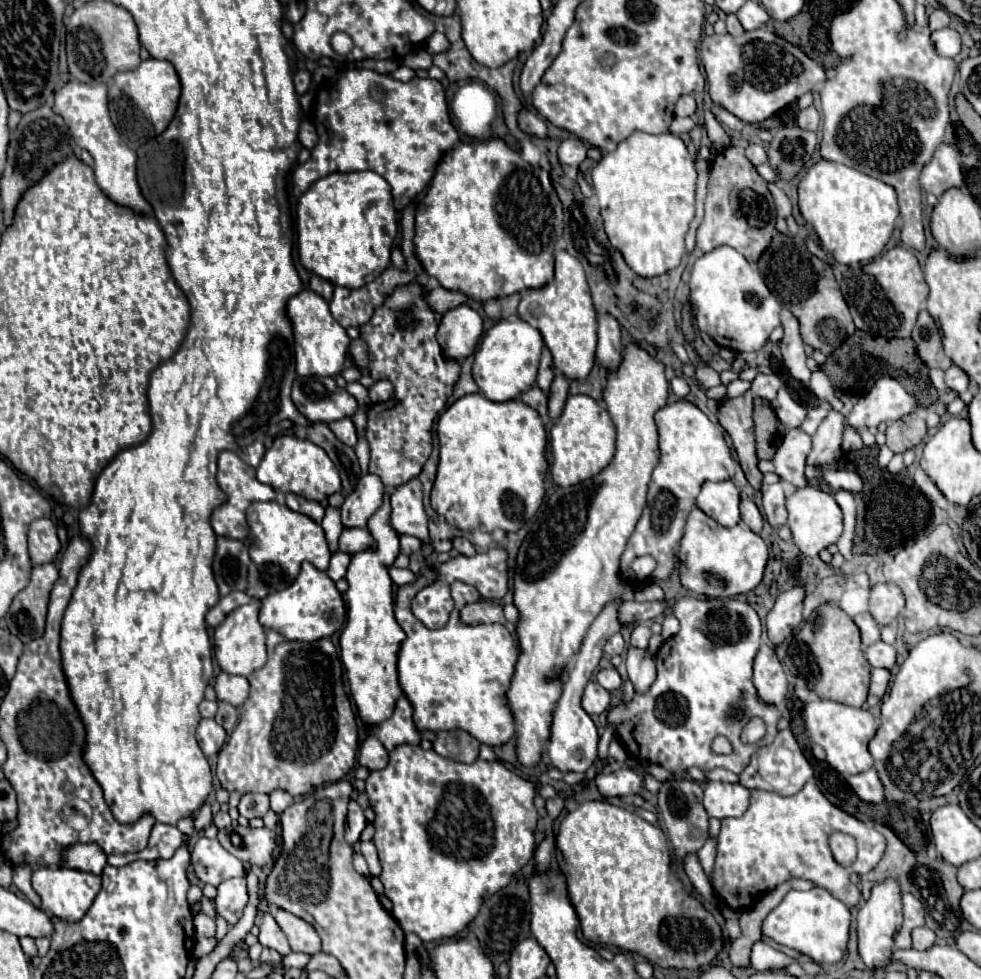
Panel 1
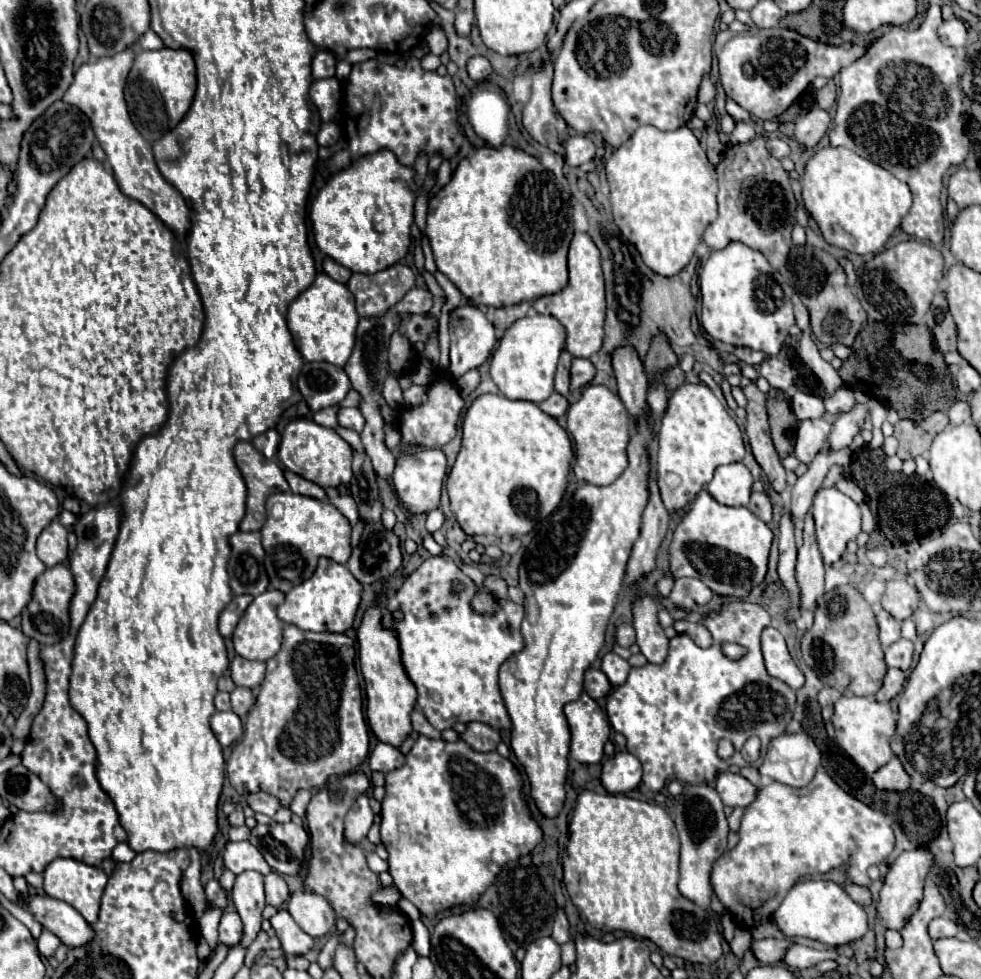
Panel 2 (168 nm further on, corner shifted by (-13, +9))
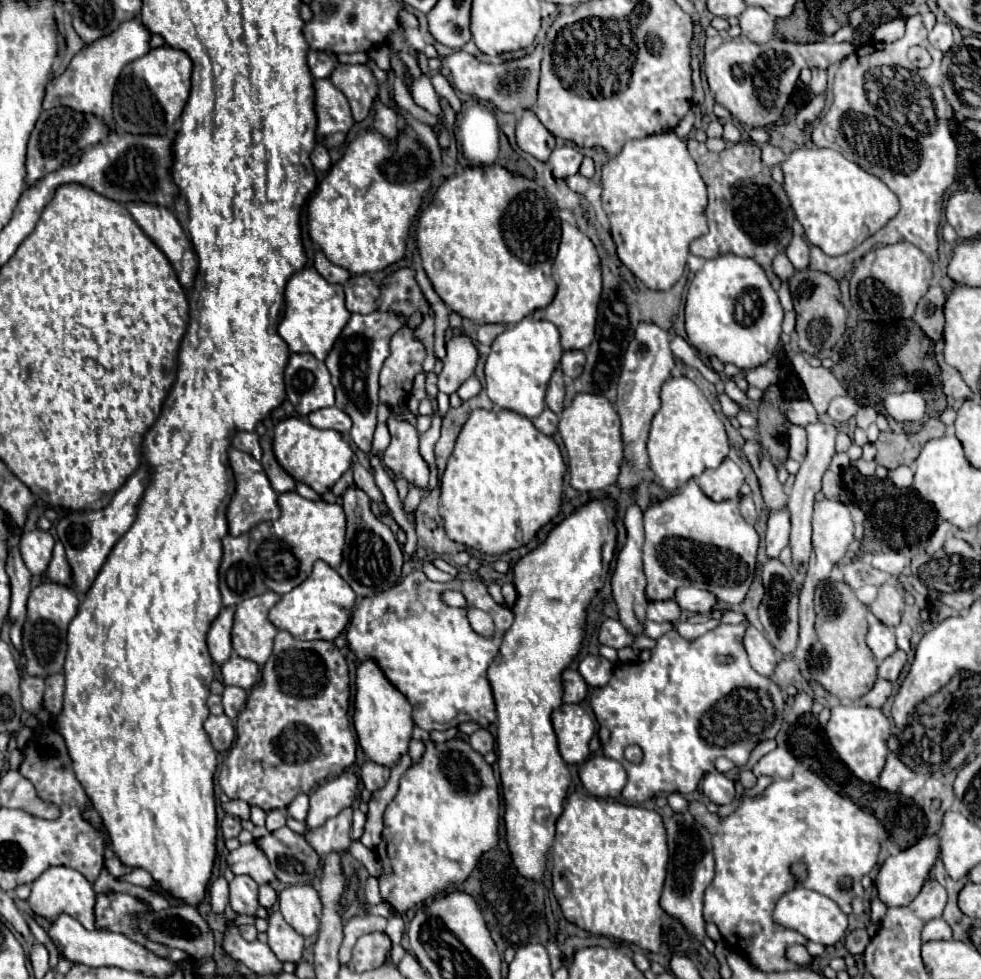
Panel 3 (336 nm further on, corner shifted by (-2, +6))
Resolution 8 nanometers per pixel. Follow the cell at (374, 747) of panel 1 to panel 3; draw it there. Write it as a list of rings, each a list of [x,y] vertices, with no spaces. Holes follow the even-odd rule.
[[[367,760],[361,766],[361,780],[363,780],[365,788],[371,790],[371,792],[379,790],[389,780],[389,774],[391,774],[391,770],[387,766],[381,766],[381,764],[373,762],[373,760]]]

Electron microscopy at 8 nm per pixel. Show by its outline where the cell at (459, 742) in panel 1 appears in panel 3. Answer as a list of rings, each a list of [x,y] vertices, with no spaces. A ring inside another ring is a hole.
[[[479,728],[477,732],[473,732],[473,734],[469,736],[469,744],[471,744],[471,748],[473,748],[475,752],[479,752],[479,754],[491,752],[491,750],[495,748],[495,740],[493,740],[493,736],[491,736],[485,728]]]

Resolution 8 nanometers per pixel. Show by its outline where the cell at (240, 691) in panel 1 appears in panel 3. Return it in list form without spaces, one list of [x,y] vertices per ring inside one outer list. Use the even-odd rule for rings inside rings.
[[[231,656],[221,666],[221,674],[223,674],[223,684],[239,686],[239,688],[249,690],[257,682],[259,666],[253,664],[251,660],[241,660],[239,656]]]

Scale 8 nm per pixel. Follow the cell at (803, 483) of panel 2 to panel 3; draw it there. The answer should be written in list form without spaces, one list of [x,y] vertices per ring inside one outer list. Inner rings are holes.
[[[789,508],[771,512],[767,522],[767,538],[765,538],[769,556],[779,556],[779,552],[789,544],[789,530],[791,530]]]

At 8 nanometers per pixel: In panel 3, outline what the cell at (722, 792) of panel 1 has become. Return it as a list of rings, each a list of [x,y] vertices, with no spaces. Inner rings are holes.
[[[709,772],[703,778],[703,794],[717,806],[731,804],[735,800],[735,782],[721,772]]]

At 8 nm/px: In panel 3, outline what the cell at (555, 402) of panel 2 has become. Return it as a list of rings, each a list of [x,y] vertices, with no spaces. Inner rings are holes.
[[[545,408],[545,410],[543,410],[539,416],[535,416],[531,422],[535,424],[535,428],[537,428],[537,430],[541,430],[541,432],[543,432],[543,434],[547,434],[547,436],[551,436],[551,434],[557,430],[559,416],[557,416],[553,410]]]

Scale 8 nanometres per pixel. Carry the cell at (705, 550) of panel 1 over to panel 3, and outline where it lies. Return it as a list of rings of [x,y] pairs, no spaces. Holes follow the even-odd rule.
[[[689,480],[685,488],[665,498],[659,504],[649,506],[645,512],[645,544],[643,544],[643,564],[647,576],[647,598],[649,600],[669,600],[675,588],[691,584],[715,594],[719,602],[741,604],[755,576],[755,558],[759,548],[759,534],[751,524],[743,520],[737,508],[737,500],[713,502],[709,500],[695,480]]]

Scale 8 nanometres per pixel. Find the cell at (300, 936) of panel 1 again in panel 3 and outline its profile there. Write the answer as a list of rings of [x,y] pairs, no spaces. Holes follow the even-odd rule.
[[[287,886],[279,894],[279,910],[287,924],[301,936],[313,936],[319,932],[321,922],[321,898],[313,886]]]

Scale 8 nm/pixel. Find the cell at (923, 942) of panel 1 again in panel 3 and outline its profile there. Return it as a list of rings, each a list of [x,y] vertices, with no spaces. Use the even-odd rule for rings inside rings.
[[[933,918],[933,920],[929,920],[923,926],[921,938],[923,938],[923,942],[929,942],[929,940],[951,940],[951,928],[949,928],[949,924],[945,924],[943,918]]]

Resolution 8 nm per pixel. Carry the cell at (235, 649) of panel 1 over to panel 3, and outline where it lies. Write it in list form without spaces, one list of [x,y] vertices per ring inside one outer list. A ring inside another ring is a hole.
[[[267,590],[255,598],[237,604],[231,632],[233,652],[237,656],[253,660],[259,666],[263,666],[265,660],[271,656],[277,628],[271,624],[267,614],[273,608],[273,604],[277,604],[277,600],[279,594]]]

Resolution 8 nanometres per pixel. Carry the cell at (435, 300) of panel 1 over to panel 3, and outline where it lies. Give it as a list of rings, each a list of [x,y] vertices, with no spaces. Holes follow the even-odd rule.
[[[375,310],[371,314],[353,314],[347,326],[343,328],[341,336],[337,338],[337,344],[329,352],[325,366],[329,368],[333,376],[333,386],[335,386],[335,396],[341,410],[345,410],[351,420],[351,440],[359,450],[365,454],[371,452],[371,442],[373,442],[373,432],[377,424],[377,390],[379,390],[379,370],[389,356],[389,340],[391,336],[405,326],[407,316],[401,312],[381,312]]]

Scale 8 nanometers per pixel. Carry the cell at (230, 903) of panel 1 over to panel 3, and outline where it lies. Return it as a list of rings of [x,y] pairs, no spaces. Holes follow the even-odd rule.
[[[235,876],[229,882],[229,892],[231,892],[231,908],[237,914],[247,914],[255,916],[259,904],[257,904],[257,884],[251,876]]]

